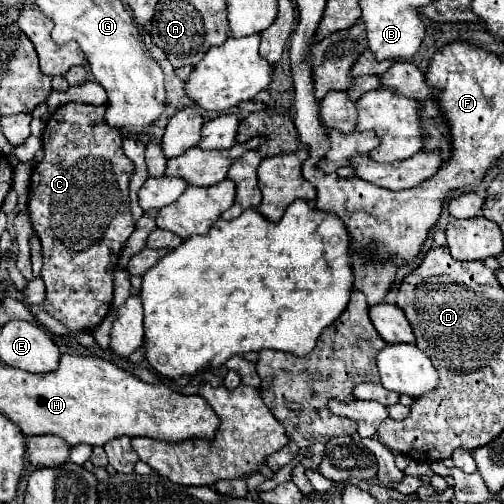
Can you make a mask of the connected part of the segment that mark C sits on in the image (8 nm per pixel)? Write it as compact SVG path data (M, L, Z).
M68 103L58 107L44 129L44 137L42 137L42 145L44 145L44 159L36 165L36 169L32 171L32 179L30 179L30 221L34 225L34 231L40 239L42 245L42 281L46 285L46 301L40 305L44 311L48 311L54 319L58 319L60 323L64 323L70 331L92 331L96 329L96 325L104 319L104 315L110 309L110 301L112 301L112 271L118 267L118 255L126 243L126 239L132 235L134 231L134 221L132 221L132 213L130 213L130 201L128 201L128 181L134 173L134 163L122 153L122 135L120 131L112 131L112 127L108 127L104 123L104 105L94 107L94 105L84 105L84 103Z

